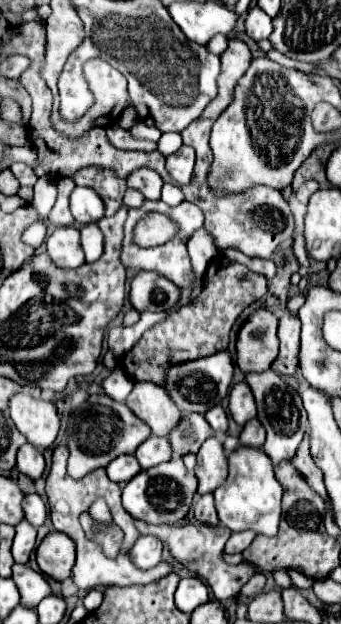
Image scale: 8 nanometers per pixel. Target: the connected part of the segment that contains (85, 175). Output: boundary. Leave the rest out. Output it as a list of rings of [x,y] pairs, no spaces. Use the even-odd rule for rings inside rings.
[[[84,167],[74,175],[74,181],[76,185],[90,187],[98,191],[98,195],[102,195],[102,201],[106,201],[106,217],[114,215],[120,209],[126,191],[126,181],[114,175],[114,171],[100,167]]]

